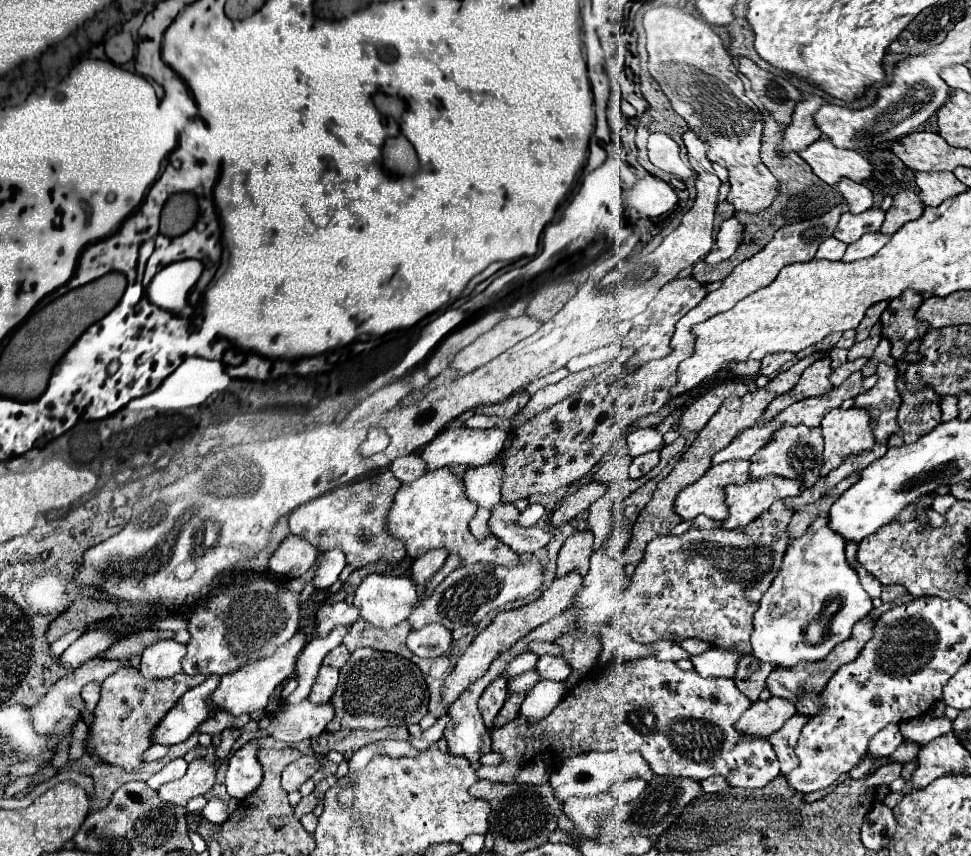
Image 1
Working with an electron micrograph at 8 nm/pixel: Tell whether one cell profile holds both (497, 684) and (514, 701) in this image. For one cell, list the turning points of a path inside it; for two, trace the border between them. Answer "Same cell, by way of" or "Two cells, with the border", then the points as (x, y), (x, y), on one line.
Two cells, with the border (494, 728), (494, 719), (498, 716), (509, 694)

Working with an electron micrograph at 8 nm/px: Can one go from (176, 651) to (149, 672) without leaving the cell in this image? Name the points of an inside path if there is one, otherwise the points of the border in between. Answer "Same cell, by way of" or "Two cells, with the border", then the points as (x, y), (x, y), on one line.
Same cell, by way of (162, 666)

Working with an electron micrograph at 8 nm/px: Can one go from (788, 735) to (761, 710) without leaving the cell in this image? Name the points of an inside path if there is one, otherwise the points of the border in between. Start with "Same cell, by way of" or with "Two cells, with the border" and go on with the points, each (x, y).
Two cells, with the border (768, 738), (772, 733), (779, 731), (784, 726), (784, 723), (790, 717), (796, 715), (797, 712)

